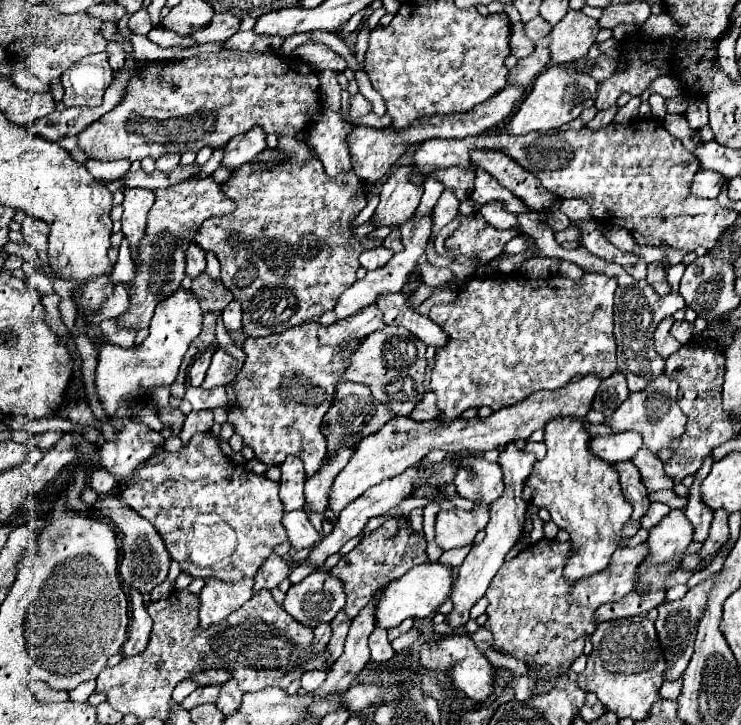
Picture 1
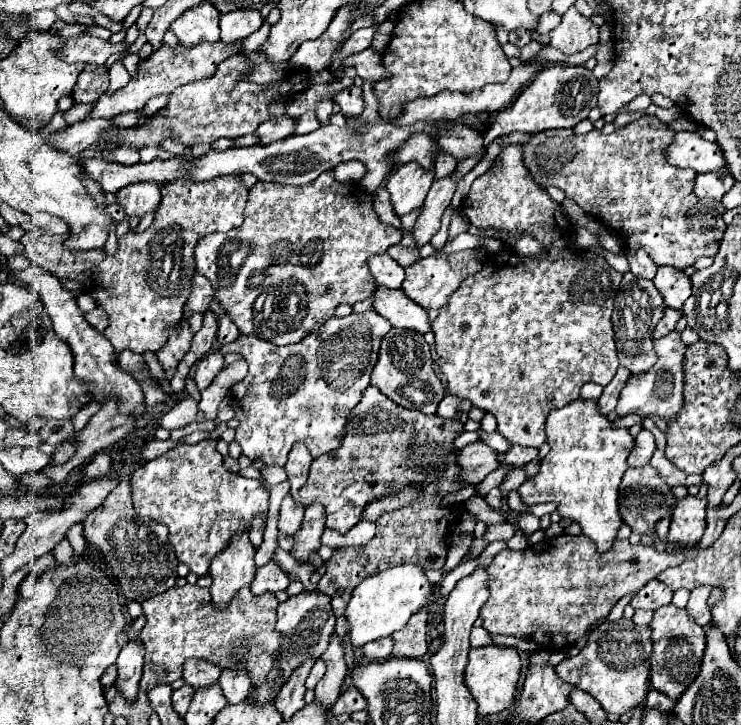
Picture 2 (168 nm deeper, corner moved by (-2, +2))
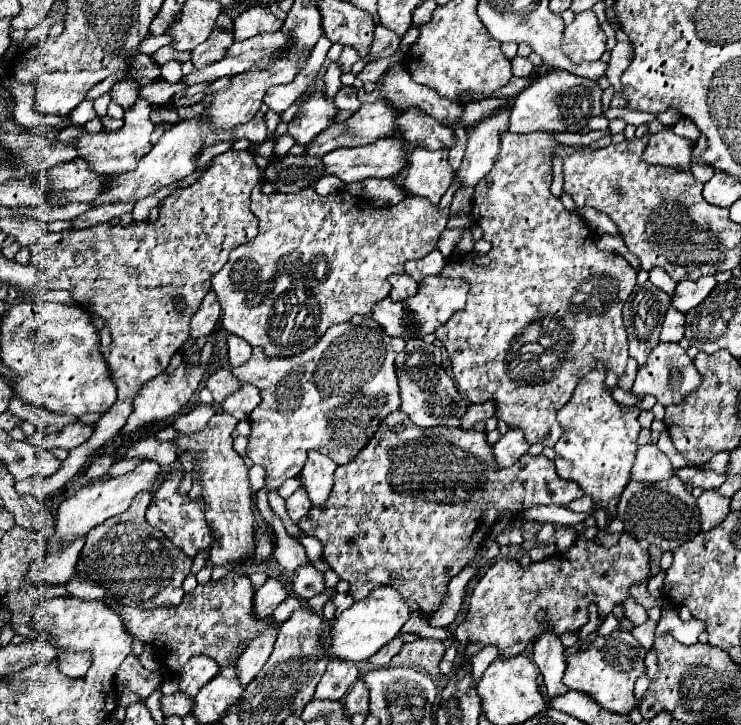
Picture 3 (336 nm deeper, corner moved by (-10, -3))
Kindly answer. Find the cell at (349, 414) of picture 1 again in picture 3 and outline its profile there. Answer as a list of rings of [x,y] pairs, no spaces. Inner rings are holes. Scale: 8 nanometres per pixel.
[[[401,410],[385,416],[369,444],[355,456],[355,460],[337,466],[333,478],[335,484],[329,498],[321,506],[313,506],[307,518],[299,522],[299,528],[305,534],[323,540],[323,558],[341,580],[351,584],[349,594],[355,600],[365,598],[379,582],[391,582],[405,598],[413,598],[425,612],[435,612],[439,608],[439,604],[433,604],[437,594],[441,592],[443,600],[447,582],[473,560],[475,548],[483,542],[483,532],[491,532],[493,524],[505,512],[517,514],[533,504],[565,506],[583,496],[579,494],[579,486],[563,482],[557,476],[553,462],[543,454],[525,454],[515,466],[507,468],[507,472],[501,472],[495,462],[491,462],[491,446],[485,440],[485,432],[435,426],[427,428],[425,436],[425,428],[415,426]]]

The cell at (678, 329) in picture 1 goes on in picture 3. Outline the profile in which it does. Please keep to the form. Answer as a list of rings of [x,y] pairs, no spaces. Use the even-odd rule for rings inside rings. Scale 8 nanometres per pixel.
[[[659,342],[653,352],[649,354],[647,366],[639,368],[635,384],[631,388],[631,394],[637,398],[645,398],[645,396],[655,396],[659,404],[663,404],[665,408],[671,404],[683,404],[685,398],[697,390],[703,384],[701,374],[697,374],[697,368],[693,366],[693,360],[687,356],[685,348],[681,348],[679,344],[671,342],[671,344],[663,344]]]

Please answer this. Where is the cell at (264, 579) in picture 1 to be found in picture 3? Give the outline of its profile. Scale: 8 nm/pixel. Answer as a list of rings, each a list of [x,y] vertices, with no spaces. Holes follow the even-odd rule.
[[[267,578],[267,582],[255,592],[255,614],[259,616],[269,616],[273,610],[289,598],[287,584],[283,584],[277,578]]]

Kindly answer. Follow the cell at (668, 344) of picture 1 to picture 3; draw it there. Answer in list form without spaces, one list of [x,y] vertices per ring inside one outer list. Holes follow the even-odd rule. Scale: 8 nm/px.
[[[669,308],[661,330],[661,342],[679,342],[683,338],[683,328],[685,328],[685,316],[679,310]]]

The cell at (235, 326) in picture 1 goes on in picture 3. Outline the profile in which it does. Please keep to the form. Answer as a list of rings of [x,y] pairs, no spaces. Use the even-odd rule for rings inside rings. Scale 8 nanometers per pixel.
[[[229,334],[227,336],[227,346],[229,346],[229,362],[231,362],[231,366],[241,366],[251,356],[251,344],[243,342],[243,338],[239,338],[239,336]]]

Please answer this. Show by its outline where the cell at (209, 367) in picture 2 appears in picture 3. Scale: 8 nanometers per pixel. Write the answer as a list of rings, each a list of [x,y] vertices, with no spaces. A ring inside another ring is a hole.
[[[219,368],[207,378],[205,386],[211,390],[211,394],[215,398],[215,404],[221,404],[231,392],[235,392],[239,388],[239,380],[229,370]]]

